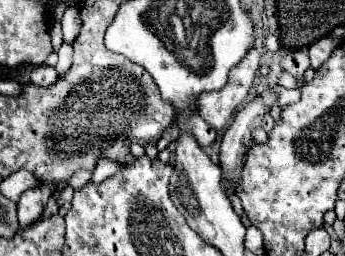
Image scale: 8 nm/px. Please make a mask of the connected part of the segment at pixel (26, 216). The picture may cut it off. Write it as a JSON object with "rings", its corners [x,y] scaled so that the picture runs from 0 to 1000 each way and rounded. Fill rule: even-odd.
{"rings":[[[136,719],[136,727],[113,727],[101,742],[78,742],[67,750],[67,766],[49,789],[49,836],[55,836],[55,875],[72,891],[84,875],[96,875],[119,836],[125,813],[136,797],[136,781],[148,773],[148,758],[165,742],[165,727]]]}

